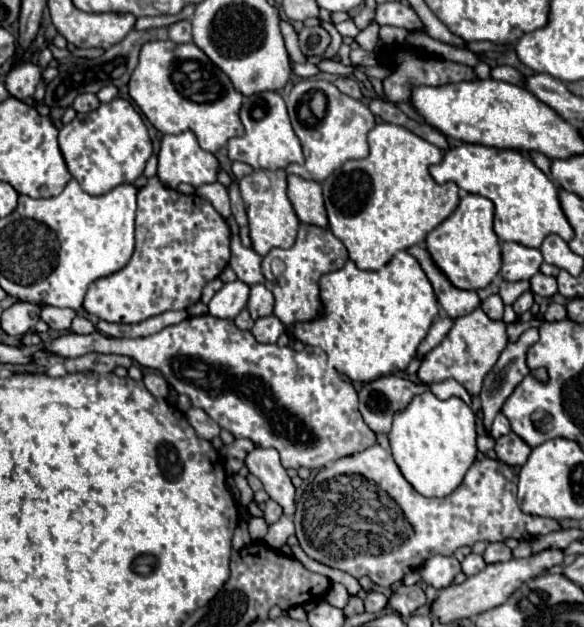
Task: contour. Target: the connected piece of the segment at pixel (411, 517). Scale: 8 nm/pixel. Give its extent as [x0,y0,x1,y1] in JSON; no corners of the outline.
[294,444,560,588]

